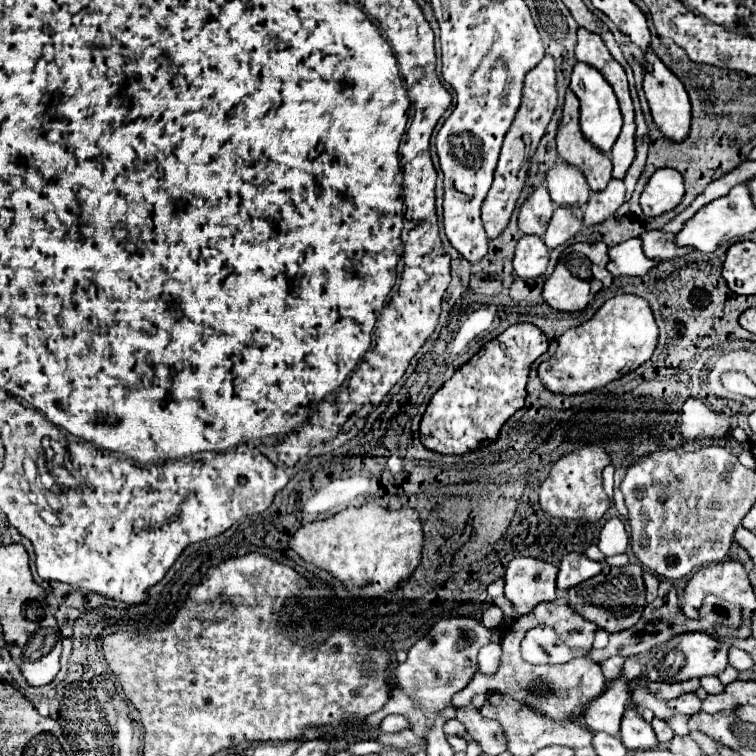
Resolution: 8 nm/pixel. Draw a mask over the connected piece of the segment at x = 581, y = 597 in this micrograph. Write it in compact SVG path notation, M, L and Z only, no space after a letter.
M628 564L622 568L604 566L598 576L588 578L584 584L578 584L564 594L576 612L580 612L586 620L592 620L598 628L606 632L622 632L626 628L632 628L640 620L640 614L646 606L642 568L636 564Z

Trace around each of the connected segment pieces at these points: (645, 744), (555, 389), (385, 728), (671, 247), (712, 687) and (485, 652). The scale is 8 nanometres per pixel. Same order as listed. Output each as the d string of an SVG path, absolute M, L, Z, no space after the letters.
M628 708L624 712L622 726L620 726L620 740L628 750L658 748L658 740L652 726L640 716L636 708Z
M618 294L602 304L602 308L594 314L592 320L584 322L580 328L570 328L564 332L558 340L558 350L556 354L542 362L538 368L538 378L540 382L552 392L552 394L564 394L564 396L574 396L574 394L586 394L592 390L598 390L606 386L612 380L622 378L624 374L636 370L640 364L650 360L654 348L658 342L658 326L654 322L652 310L648 302L640 296L634 294Z
M392 714L392 716L386 716L380 724L382 732L400 732L400 730L410 729L410 724L404 716L398 716L398 714Z
M650 230L650 232L644 232L640 238L644 244L644 254L648 258L672 260L676 256L686 256L688 252L692 252L690 246L686 246L686 248L676 246L674 234L668 234L664 230Z
M707 676L701 678L700 685L705 689L708 694L713 695L719 694L725 689L725 686L716 676Z
M486 644L484 648L480 648L478 662L480 662L480 674L492 676L500 666L500 644Z

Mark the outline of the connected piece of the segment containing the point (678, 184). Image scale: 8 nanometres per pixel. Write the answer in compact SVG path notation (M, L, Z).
M672 168L656 170L654 176L648 180L642 196L640 206L646 216L660 216L664 212L674 210L684 196L684 182L682 176Z

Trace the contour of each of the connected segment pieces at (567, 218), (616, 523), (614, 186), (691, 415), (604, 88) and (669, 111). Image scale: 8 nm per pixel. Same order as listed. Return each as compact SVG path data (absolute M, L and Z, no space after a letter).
M556 208L554 216L544 234L544 244L548 248L556 248L576 236L582 228L582 210L580 208Z
M618 518L608 520L600 532L598 548L606 556L616 556L616 554L626 552L626 546L628 546L628 534L624 530L624 524Z
M612 180L604 192L592 192L588 204L584 204L584 226L596 226L614 216L624 204L624 182Z
M690 398L684 404L682 410L682 448L692 448L694 440L704 440L704 438L720 438L730 434L730 418L726 414L716 414L712 412L702 400Z
M578 62L574 66L574 72L572 72L570 90L580 100L580 126L582 126L582 134L598 150L608 154L612 150L620 130L622 130L622 114L620 114L620 106L618 106L618 100L616 100L616 94L612 90L612 86L604 80L604 76L596 68L592 68L592 66L584 64L584 62Z
M646 48L642 58L646 58L644 60L644 92L648 98L654 122L666 138L674 142L682 142L690 130L690 100L684 90L684 84L662 64L662 60L656 56L652 48Z

